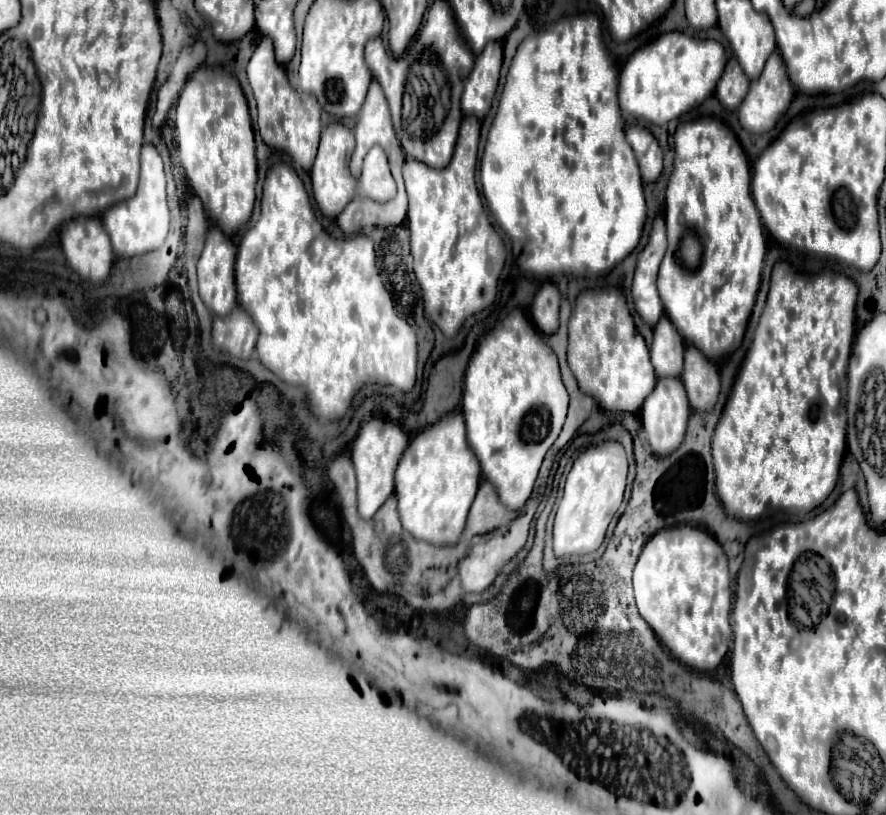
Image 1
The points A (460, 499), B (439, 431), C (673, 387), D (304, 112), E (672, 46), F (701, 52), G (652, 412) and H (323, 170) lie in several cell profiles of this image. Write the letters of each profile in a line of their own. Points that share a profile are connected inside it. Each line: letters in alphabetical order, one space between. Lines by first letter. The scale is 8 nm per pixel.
A B
C G
D
E F
H

